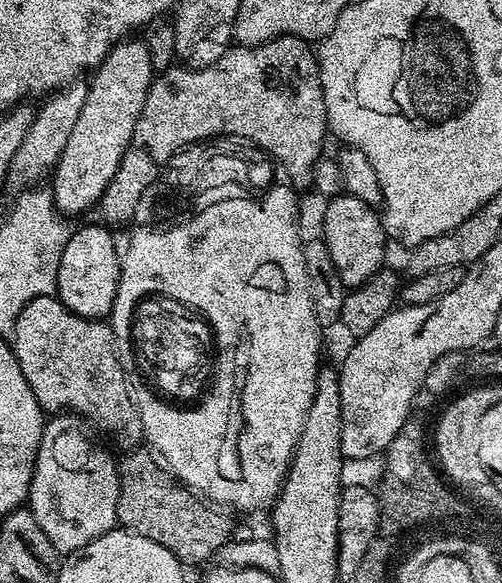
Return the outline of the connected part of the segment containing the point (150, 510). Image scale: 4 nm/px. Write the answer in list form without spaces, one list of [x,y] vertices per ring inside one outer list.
[[[138,447],[122,457],[125,458],[120,458],[119,461],[121,486],[117,504],[117,525],[134,535],[143,535],[143,539],[151,539],[151,543],[159,543],[159,547],[167,547],[167,551],[171,551],[171,555],[175,555],[175,559],[179,559],[186,567],[201,565],[211,559],[213,561],[220,549],[234,536],[233,521],[229,518],[232,516],[206,503],[192,489],[181,484],[148,448]]]

